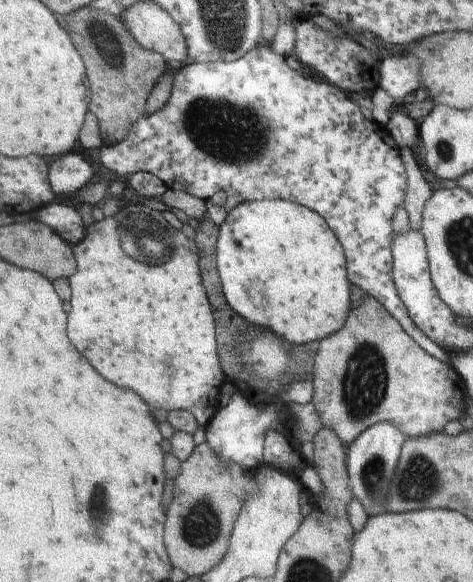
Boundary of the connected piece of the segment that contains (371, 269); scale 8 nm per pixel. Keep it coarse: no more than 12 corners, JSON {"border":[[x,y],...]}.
{"border":[[263,42],[174,72],[100,148],[203,201],[321,214],[430,354],[394,281],[408,173],[353,96]]}

